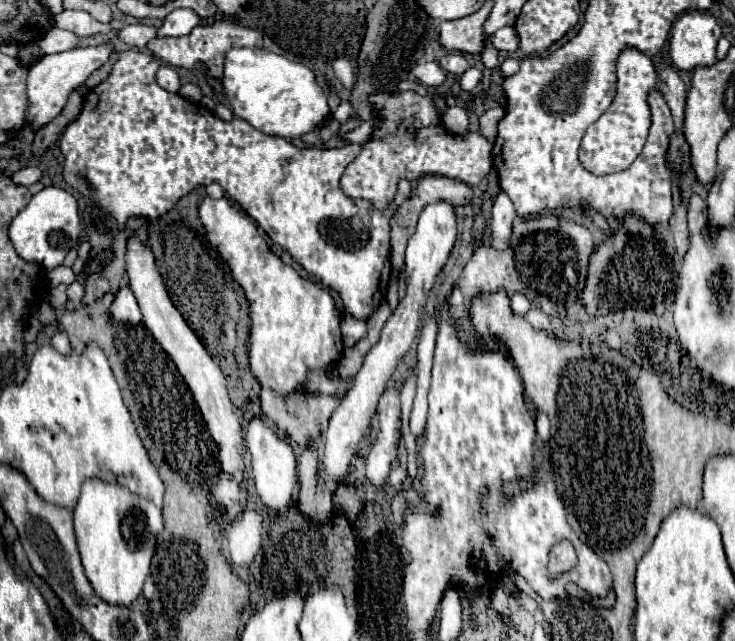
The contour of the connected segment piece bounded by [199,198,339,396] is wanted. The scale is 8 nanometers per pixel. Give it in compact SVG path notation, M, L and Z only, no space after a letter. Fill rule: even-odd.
M205 198L199 206L199 218L207 230L207 240L229 264L249 300L249 366L253 376L263 388L279 396L303 392L309 372L323 372L329 362L335 362L339 312L329 290L301 278L291 266L283 264L261 238L255 222L231 200Z

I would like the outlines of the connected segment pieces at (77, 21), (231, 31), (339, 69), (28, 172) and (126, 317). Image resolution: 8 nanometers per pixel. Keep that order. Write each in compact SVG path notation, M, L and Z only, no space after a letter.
M63 10L63 12L55 14L55 26L71 30L77 36L91 36L91 34L99 34L99 32L109 32L111 28L121 28L123 22L121 20L111 20L109 24L101 24L93 16L89 16L87 12Z
M235 20L214 21L211 26L197 26L189 36L165 36L165 38L155 38L147 44L147 48L161 58L163 62L171 66L181 66L181 68L199 68L199 64L209 66L209 74L215 78L221 78L223 74L223 56L227 54L229 48L235 46L249 46L249 48L261 48L263 40L259 31L249 27L237 26Z
M337 58L333 62L333 70L337 74L337 78L341 80L341 84L345 88L351 88L353 86L353 80L355 80L355 74L353 74L353 66L351 66L351 60L349 58Z
M27 166L27 168L19 170L19 172L15 172L11 180L13 180L13 184L19 184L19 186L31 186L39 178L41 178L41 170L39 168L33 168L33 166Z
M121 286L115 292L115 298L113 298L111 306L109 306L109 316L119 320L119 322L131 322L131 324L141 322L141 312L139 312L137 300L135 300L129 286Z

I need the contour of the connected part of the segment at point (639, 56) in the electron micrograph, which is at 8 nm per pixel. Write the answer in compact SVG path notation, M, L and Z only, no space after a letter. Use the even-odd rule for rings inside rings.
M631 46L621 50L617 58L617 80L619 80L617 96L613 104L595 124L589 126L579 148L579 160L583 168L587 168L595 176L621 172L629 168L639 156L639 152L643 150L647 132L651 126L651 110L647 104L647 92L655 88L655 82L657 82L657 72L651 58Z

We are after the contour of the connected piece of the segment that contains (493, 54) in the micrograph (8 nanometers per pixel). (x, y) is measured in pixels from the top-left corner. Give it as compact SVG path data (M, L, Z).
M489 44L489 46L485 48L485 52L481 54L481 61L483 66L488 69L494 69L498 65L497 50L495 50L491 44Z

